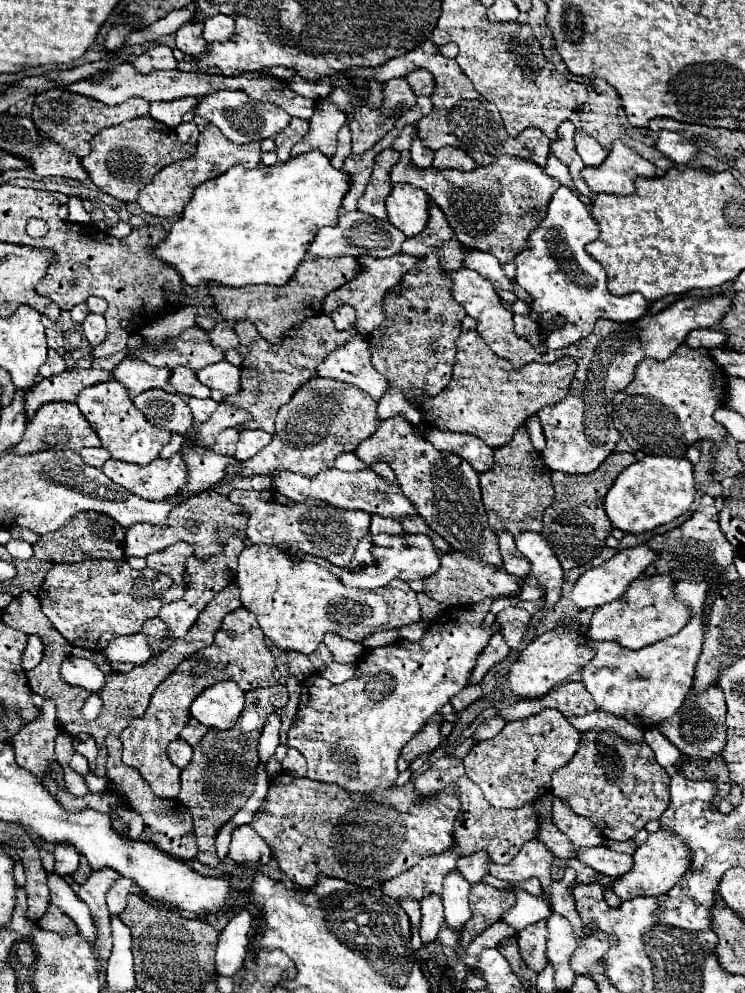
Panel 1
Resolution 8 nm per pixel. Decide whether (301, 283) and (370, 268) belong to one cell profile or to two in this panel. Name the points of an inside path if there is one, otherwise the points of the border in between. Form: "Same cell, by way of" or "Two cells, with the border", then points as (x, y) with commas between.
Two cells, with the border (322, 312), (322, 300), (329, 293), (335, 291), (335, 289), (348, 283), (360, 271), (356, 257)

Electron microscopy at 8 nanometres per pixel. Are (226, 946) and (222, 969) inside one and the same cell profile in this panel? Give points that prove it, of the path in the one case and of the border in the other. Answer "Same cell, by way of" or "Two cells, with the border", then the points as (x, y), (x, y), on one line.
Same cell, by way of (220, 958)

